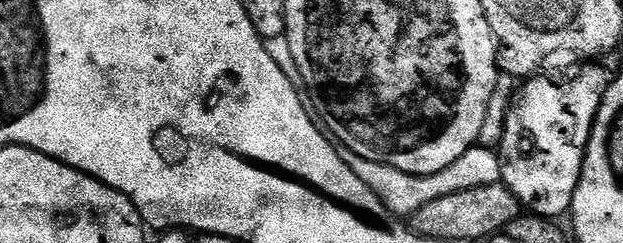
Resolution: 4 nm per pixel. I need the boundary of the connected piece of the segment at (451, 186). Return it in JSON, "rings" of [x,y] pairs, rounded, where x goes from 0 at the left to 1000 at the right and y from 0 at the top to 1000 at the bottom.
{"rings":[[[761,601],[750,617],[705,712],[689,720],[658,720],[644,712],[644,695],[631,695],[616,671],[592,663],[586,646],[573,646],[573,630],[555,613],[546,617],[544,642],[599,794],[605,794],[608,823],[621,848],[623,868],[636,893],[658,893],[676,860],[676,844],[689,844],[689,827],[701,827],[706,811],[724,807],[730,790],[746,778],[772,774],[775,761],[788,761],[806,741],[806,658],[790,613]]]}

